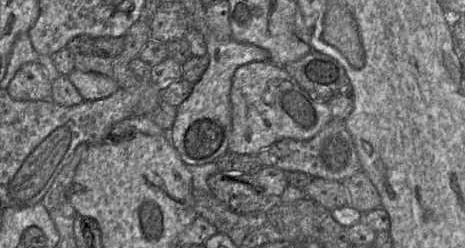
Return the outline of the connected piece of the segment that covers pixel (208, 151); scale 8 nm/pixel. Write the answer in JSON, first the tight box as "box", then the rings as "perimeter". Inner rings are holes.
{"box":[165,30,270,165],"perimeter":[[[209,30],[203,34],[207,44],[209,65],[191,94],[179,106],[175,121],[169,130],[165,130],[166,138],[172,143],[186,165],[204,165],[215,162],[228,152],[232,132],[232,113],[230,92],[232,79],[236,69],[251,62],[270,61],[269,52],[258,46],[240,43],[233,39],[220,41]]]}

